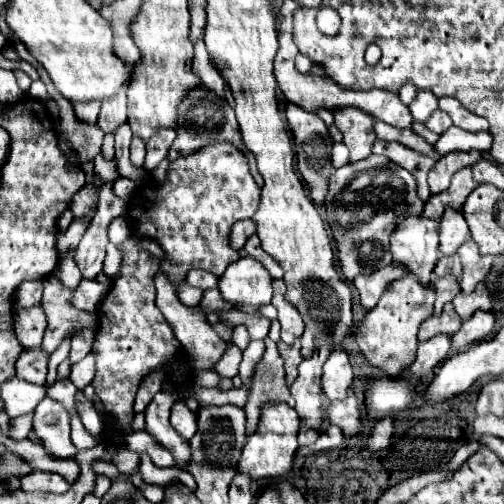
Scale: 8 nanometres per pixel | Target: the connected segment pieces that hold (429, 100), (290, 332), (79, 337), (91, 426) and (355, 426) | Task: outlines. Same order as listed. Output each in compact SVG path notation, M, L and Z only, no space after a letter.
M417 92L415 100L409 104L409 110L415 120L427 122L429 116L437 110L437 98L433 96L433 92Z
M273 280L273 300L271 304L279 312L279 322L281 322L281 340L283 340L283 326L285 326L285 340L287 344L293 344L297 338L303 334L303 320L297 308L285 300L285 284L283 280Z
M87 328L87 330L77 332L77 334L71 338L69 362L79 362L79 360L83 360L83 358L91 352L91 348L93 348L93 338L95 338L95 330L93 330L93 328Z
M77 392L75 400L77 400L77 412L79 412L79 418L81 418L83 426L87 428L87 432L93 434L93 436L99 436L99 434L105 430L105 424L101 422L101 418L99 418L95 406L83 396L83 392Z
M349 392L347 400L341 402L331 402L327 406L327 420L329 424L335 424L343 430L343 436L351 436L351 434L361 434L361 418L359 418L359 410L357 410L357 400L353 396L353 392Z

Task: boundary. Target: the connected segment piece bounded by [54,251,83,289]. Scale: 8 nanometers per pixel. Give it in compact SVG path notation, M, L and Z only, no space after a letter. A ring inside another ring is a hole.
M75 251L59 260L54 272L56 277L67 287L75 289L82 280L82 274L74 260Z

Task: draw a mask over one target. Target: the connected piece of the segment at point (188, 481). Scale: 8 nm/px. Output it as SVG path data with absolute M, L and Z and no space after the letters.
M141 452L141 476L147 484L165 484L165 480L179 480L182 484L185 484L190 490L194 491L196 488L196 482L194 478L187 472L181 469L175 468L158 468L153 466L151 458L147 452Z

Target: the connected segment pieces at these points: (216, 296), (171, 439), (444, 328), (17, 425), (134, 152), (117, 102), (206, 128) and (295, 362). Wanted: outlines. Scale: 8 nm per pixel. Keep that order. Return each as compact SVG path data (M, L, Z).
M215 288L203 290L203 298L201 298L199 306L201 306L201 310L203 310L205 314L211 314L211 312L215 312L215 310L229 310L229 304L225 304L225 302L221 300L221 294L219 294Z
M175 392L155 394L151 404L145 408L145 430L175 456L179 466L185 466L189 458L189 444L169 424L169 412L175 400L177 400Z
M445 304L445 308L443 308L441 314L433 314L433 316L429 316L421 324L421 328L419 328L419 340L427 340L427 338L433 338L437 334L451 336L459 328L461 328L459 316L453 312L453 306L451 304Z
M29 414L29 416L21 416L21 418L13 418L11 420L11 424L9 424L9 436L13 438L13 440L23 440L23 438L27 438L27 434L29 434L29 430L31 430L31 418L33 418L33 414Z
M133 140L131 142L131 162L137 168L143 168L143 162L145 162L145 144L141 144L141 140Z
M119 92L117 96L113 96L113 100L105 100L105 104L101 104L97 126L103 132L113 134L125 122L127 122L127 98L125 98L125 92Z
M198 86L189 93L179 106L177 122L180 129L179 132L176 132L175 142L169 148L169 154L167 154L169 162L173 158L181 158L185 154L196 152L214 141L230 141L241 151L244 151L244 146L241 144L241 134L237 132L237 121L233 107L206 88Z
M297 340L293 346L287 346L283 342L279 342L279 352L285 360L285 372L287 372L287 384L291 386L293 380L297 378L297 366L301 364L303 356L301 356L301 340Z

